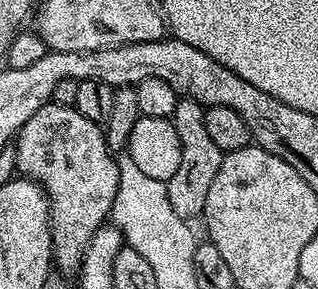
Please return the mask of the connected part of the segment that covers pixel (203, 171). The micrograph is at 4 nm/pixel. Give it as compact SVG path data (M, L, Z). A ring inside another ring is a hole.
M183 97L178 100L171 118L175 131L179 135L179 147L183 147L183 159L179 159L179 171L175 171L175 175L171 175L171 179L167 183L167 195L171 199L171 207L175 207L175 215L186 219L200 218L204 214L207 191L211 191L211 183L215 179L215 175L219 175L223 156L219 147L215 147L215 143L207 131L205 111L206 106L200 105L198 101L192 101L190 97Z

